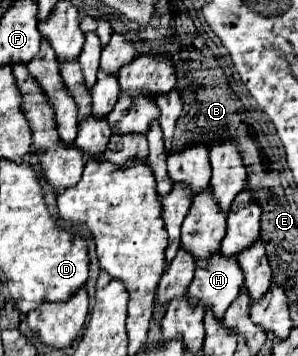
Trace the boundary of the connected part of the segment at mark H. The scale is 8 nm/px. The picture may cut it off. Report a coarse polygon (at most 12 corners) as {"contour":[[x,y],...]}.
{"contour":[[199,259],[191,301],[221,319],[243,285],[239,261]]}

